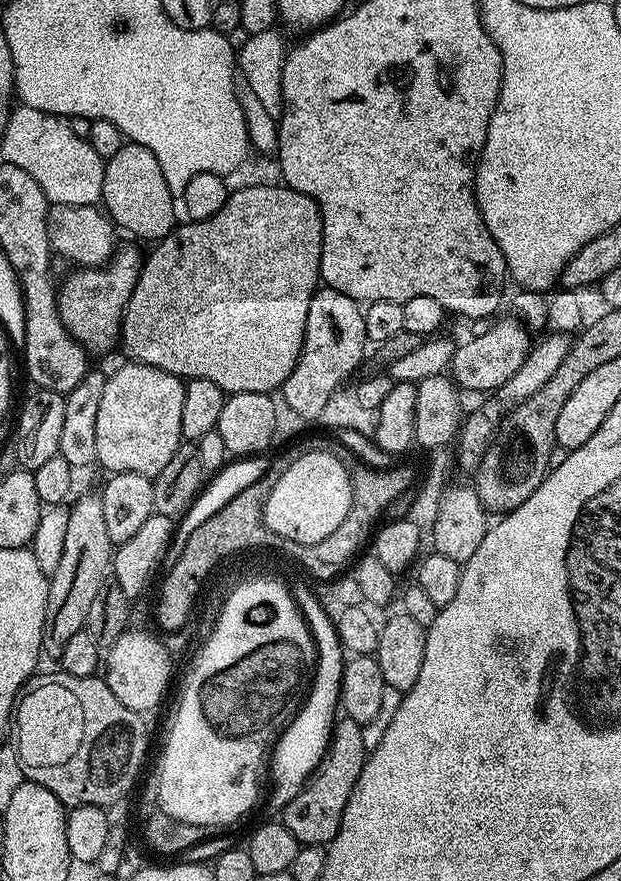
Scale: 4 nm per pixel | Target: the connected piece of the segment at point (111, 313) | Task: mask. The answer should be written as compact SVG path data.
M117 247L106 266L98 268L77 267L58 284L56 309L62 326L79 342L89 354L108 352L117 347L120 328L124 324L124 307L134 294L134 286L140 277L142 252L136 248Z

